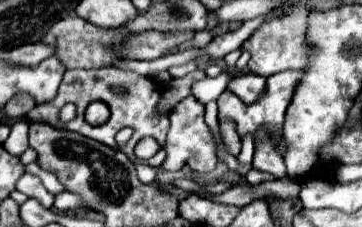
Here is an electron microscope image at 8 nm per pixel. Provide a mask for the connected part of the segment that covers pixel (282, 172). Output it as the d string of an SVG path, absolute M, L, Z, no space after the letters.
M256 135L256 153L252 159L252 167L264 173L272 173L274 177L286 177L286 167L282 155L276 153L274 145L278 143L280 135L272 139L272 135Z

